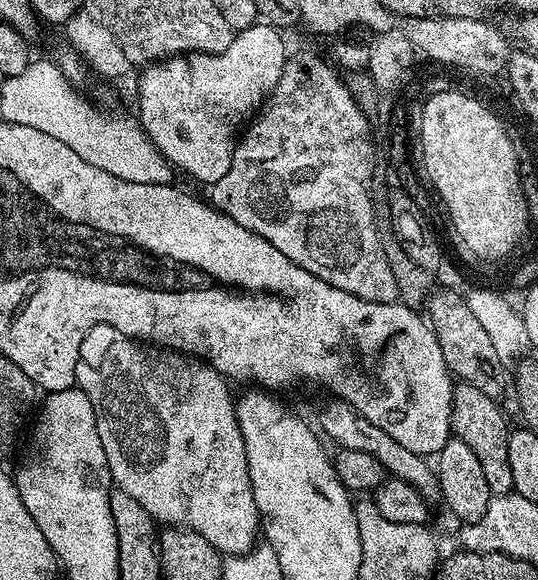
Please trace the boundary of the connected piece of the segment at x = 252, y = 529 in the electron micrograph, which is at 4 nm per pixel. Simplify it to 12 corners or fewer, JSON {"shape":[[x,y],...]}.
{"shape":[[158,345],[87,387],[118,490],[227,557],[261,531],[228,380]]}

